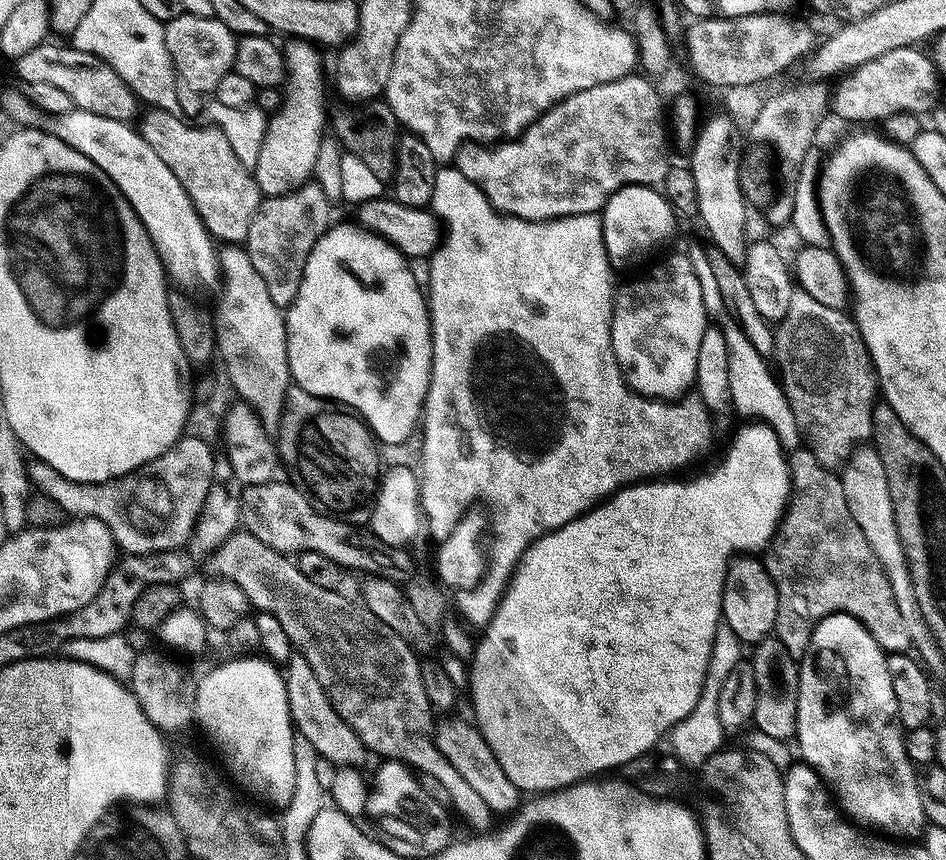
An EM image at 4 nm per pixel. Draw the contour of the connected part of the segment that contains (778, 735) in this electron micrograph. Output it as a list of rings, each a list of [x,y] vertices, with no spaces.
[[[775,638],[760,641],[751,649],[750,667],[756,683],[756,701],[752,724],[755,731],[775,740],[791,741],[798,726],[798,686],[800,685],[800,664],[786,646]]]

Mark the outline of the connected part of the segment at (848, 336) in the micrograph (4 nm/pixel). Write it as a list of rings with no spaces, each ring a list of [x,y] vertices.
[[[796,290],[790,298],[790,306],[783,309],[780,325],[774,328],[775,367],[784,397],[788,399],[800,433],[813,436],[820,444],[846,444],[856,439],[864,442],[872,435],[872,407],[876,400],[878,404],[876,369],[855,319],[846,313],[844,308],[825,308],[810,293]]]

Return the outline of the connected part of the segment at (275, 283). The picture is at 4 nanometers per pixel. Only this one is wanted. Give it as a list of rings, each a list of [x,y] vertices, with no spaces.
[[[316,182],[303,184],[290,194],[261,199],[250,222],[246,247],[254,268],[262,274],[262,282],[266,282],[266,290],[270,290],[270,298],[274,298],[274,306],[287,310],[298,298],[306,258],[310,258],[310,250],[314,250],[318,238],[328,231],[331,216],[332,204]]]

